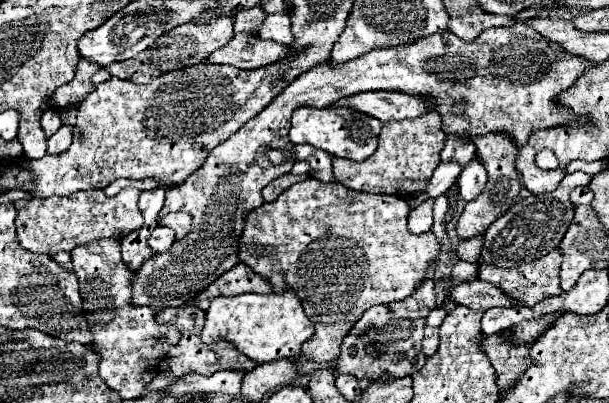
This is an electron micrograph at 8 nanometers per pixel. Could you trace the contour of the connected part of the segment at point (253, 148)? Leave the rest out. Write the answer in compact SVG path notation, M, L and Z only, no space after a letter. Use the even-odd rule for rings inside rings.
M519 22L509 28L487 28L471 42L461 40L453 32L443 32L397 48L377 48L341 66L331 66L327 62L303 72L267 108L263 108L259 116L251 118L229 140L215 146L205 164L183 184L167 190L163 210L158 216L169 212L189 212L193 216L193 232L197 234L197 250L193 250L193 254L181 254L181 262L177 264L167 264L167 272L161 272L161 280L151 280L151 296L133 296L131 302L147 304L157 310L185 306L189 298L239 262L237 240L247 212L263 204L263 186L277 176L287 174L293 166L293 160L287 160L283 166L273 166L265 152L269 148L289 150L293 146L287 132L291 112L295 108L325 108L339 98L367 90L431 94L435 96L435 108L443 118L443 132L467 132L471 136L505 134L521 148L527 144L531 132L537 130L591 126L589 116L577 116L571 108L563 108L557 102L559 92L571 88L579 76L583 76L583 70L591 66L593 62L587 58L559 50L559 44L543 40L543 36L537 36L533 28ZM455 100L467 102L463 114L453 114Z

